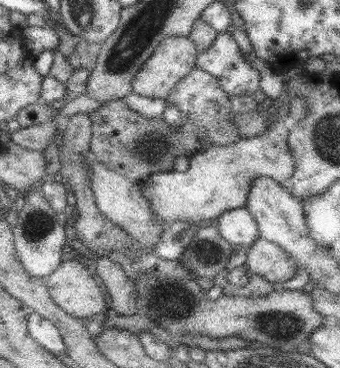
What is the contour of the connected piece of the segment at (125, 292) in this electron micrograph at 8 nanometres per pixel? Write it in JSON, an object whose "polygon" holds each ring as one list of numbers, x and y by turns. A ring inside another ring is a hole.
{"polygon":[[103,256,97,259,97,275,101,277,101,283,105,285,109,293,109,307,119,315,133,315,139,312,137,305,137,289,134,281,127,277,121,264,111,260,111,257]]}

